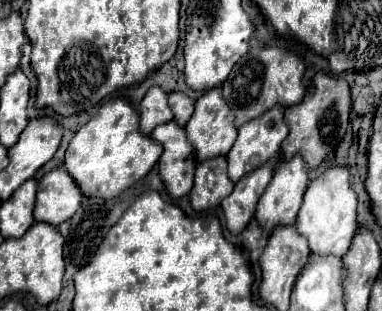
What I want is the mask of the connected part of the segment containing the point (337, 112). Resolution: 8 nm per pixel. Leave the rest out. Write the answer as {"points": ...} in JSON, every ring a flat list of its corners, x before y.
{"points":[[318,73,312,81,312,87,308,89,306,99,284,111,284,121,290,129,290,135,282,143,282,149,280,149,282,159,302,155,308,169,316,169,324,161,332,159,332,155,336,153,336,147,342,143,344,133,348,129,350,107,352,107,352,97,350,97,348,83,340,77]]}

